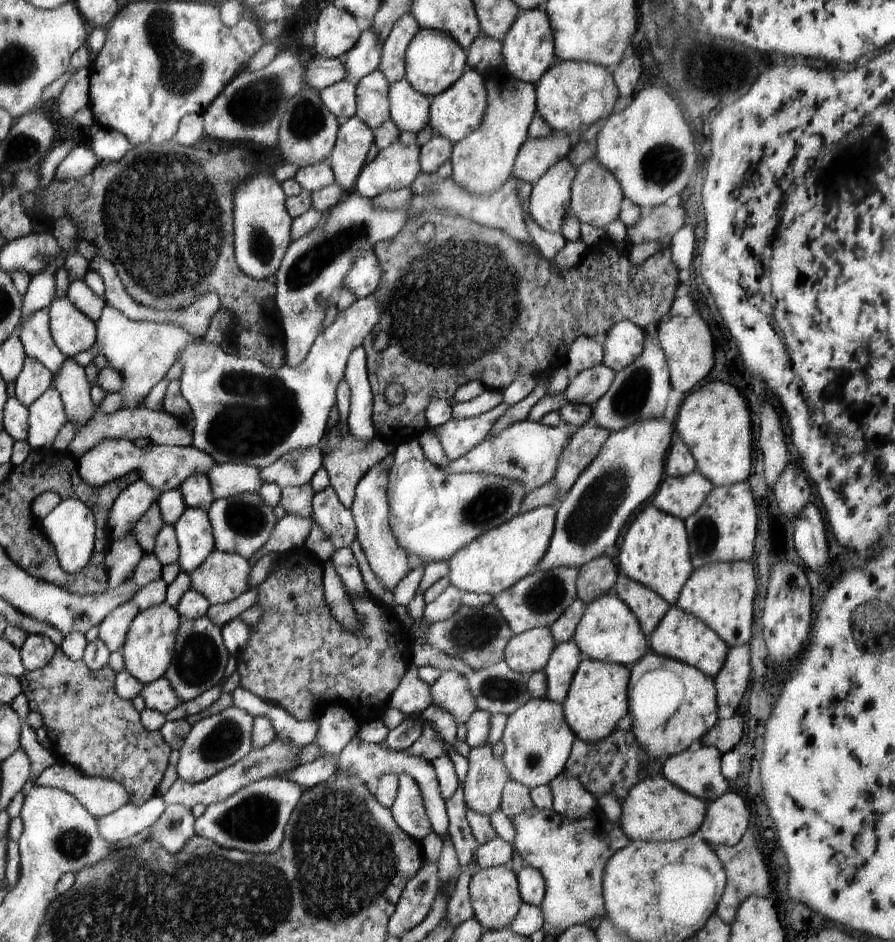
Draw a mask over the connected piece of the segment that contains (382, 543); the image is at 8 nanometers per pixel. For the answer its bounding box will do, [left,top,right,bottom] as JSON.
[349,464,411,593]

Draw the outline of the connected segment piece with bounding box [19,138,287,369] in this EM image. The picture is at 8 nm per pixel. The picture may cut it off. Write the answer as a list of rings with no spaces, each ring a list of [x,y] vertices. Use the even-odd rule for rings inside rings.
[[[171,139],[162,145],[152,146],[148,143],[148,148],[132,148],[122,160],[101,162],[96,161],[94,164],[85,166],[85,173],[82,178],[66,178],[65,180],[52,180],[52,183],[43,192],[43,197],[36,193],[27,193],[24,195],[19,205],[24,208],[24,211],[30,218],[34,218],[34,214],[37,209],[41,207],[43,214],[46,216],[49,223],[59,219],[67,219],[71,224],[74,224],[77,229],[77,238],[82,241],[90,242],[94,248],[98,249],[97,256],[103,258],[116,270],[118,279],[122,282],[126,293],[134,302],[141,304],[141,306],[152,308],[158,311],[176,311],[187,308],[195,301],[198,301],[203,295],[209,293],[214,294],[219,299],[221,308],[224,308],[232,316],[232,327],[228,330],[228,333],[224,336],[223,341],[230,344],[231,347],[236,349],[238,357],[247,357],[260,360],[263,364],[269,365],[271,368],[278,369],[287,364],[287,338],[283,332],[283,326],[281,320],[276,316],[276,312],[269,311],[265,305],[274,299],[276,295],[276,286],[273,280],[258,281],[254,278],[248,277],[246,274],[239,270],[235,260],[234,253],[234,236],[233,236],[233,193],[240,183],[243,183],[252,173],[255,173],[258,168],[253,165],[254,155],[246,149],[240,148],[240,146],[224,146],[218,154],[212,154],[212,152],[206,152],[204,150],[198,150],[192,146],[181,146],[176,140]],[[174,200],[176,200],[176,212],[182,216],[182,218],[174,218],[174,224],[172,224],[172,214],[174,214]]]

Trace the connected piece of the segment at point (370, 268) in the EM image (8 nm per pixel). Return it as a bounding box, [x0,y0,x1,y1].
[345,250,381,299]

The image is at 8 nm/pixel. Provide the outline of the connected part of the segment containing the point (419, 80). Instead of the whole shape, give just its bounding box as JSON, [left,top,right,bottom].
[406,28,466,98]

